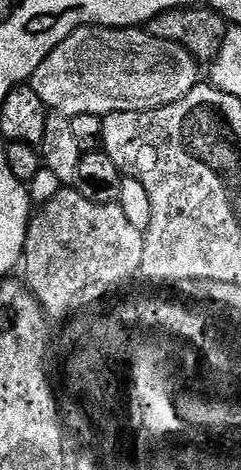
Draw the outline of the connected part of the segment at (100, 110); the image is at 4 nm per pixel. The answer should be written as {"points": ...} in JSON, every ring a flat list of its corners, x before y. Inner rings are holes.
{"points":[[81,27,72,32,63,43,56,45,56,49,52,49,52,53,48,53,48,57,42,62,40,69,36,69,34,76,28,80,28,86,36,93,36,97,40,97,40,101,44,101,44,105,51,112,67,117,84,113,108,117,112,113,121,111,155,111,180,101,180,97,192,93,192,89,199,86,198,67,200,67,199,60,195,59,192,53,188,53,186,49,172,41,160,41,160,37,152,37,144,29,137,27]]}

